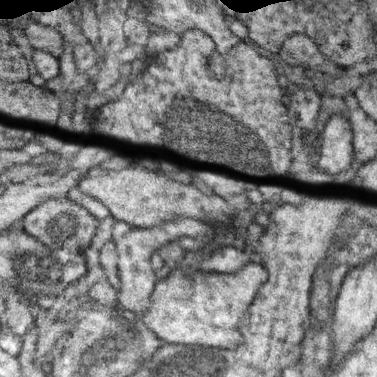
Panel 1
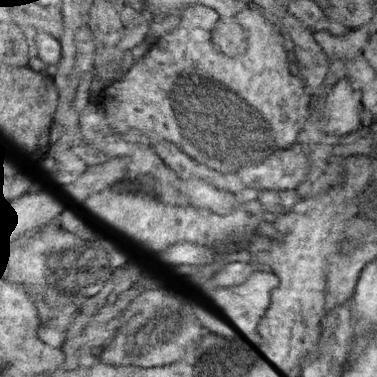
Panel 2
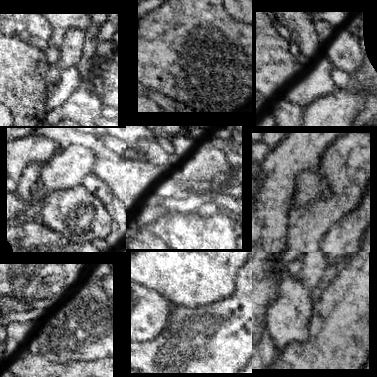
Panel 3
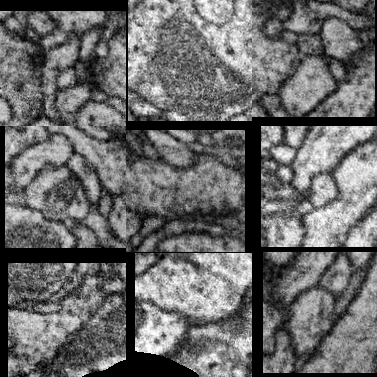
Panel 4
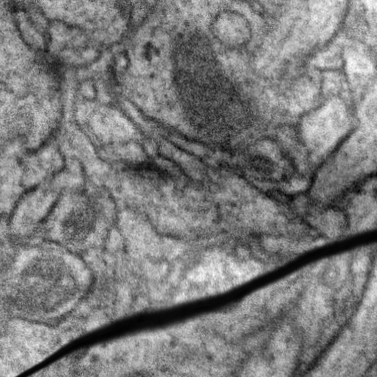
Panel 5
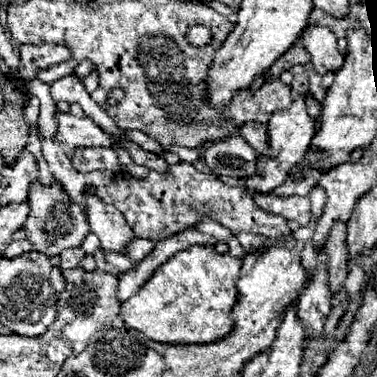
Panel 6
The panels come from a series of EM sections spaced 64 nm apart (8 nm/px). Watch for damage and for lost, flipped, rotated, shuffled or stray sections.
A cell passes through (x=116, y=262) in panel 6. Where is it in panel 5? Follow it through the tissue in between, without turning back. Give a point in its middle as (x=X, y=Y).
(x=155, y=270)

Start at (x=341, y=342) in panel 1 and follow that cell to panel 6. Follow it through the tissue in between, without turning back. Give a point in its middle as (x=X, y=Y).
(x=375, y=213)

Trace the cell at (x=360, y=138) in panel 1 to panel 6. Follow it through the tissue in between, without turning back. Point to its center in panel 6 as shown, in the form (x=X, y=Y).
(x=318, y=41)

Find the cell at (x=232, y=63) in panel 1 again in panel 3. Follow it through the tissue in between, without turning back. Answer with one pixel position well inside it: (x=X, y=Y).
(x=194, y=53)

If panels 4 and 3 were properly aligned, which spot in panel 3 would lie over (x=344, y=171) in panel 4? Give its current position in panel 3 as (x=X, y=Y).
(x=318, y=162)

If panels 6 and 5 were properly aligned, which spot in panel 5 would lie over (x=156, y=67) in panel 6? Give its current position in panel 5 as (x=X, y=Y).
(x=185, y=57)

